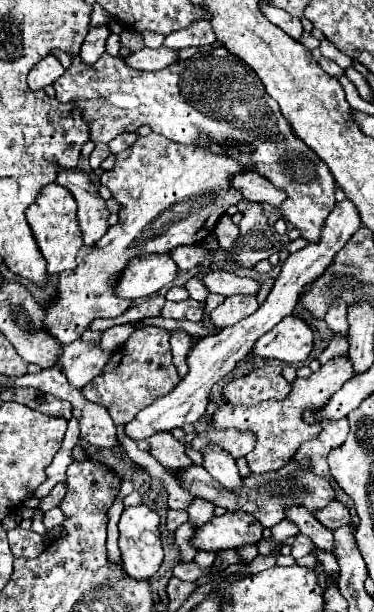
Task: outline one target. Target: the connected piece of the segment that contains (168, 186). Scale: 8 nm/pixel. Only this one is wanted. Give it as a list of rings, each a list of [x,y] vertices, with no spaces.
[[[149,134],[145,138],[137,138],[137,142],[129,150],[117,154],[115,166],[109,172],[103,172],[99,182],[107,186],[113,192],[113,198],[123,206],[123,210],[119,212],[119,224],[109,228],[109,232],[97,242],[97,248],[89,250],[87,246],[83,246],[79,250],[77,268],[61,272],[59,296],[45,314],[45,328],[55,338],[59,338],[61,344],[71,344],[73,340],[81,338],[81,334],[89,328],[89,324],[95,318],[117,318],[133,304],[113,294],[113,284],[117,282],[121,270],[127,266],[127,260],[137,254],[166,253],[177,246],[197,244],[199,240],[207,238],[207,232],[213,232],[217,220],[227,212],[227,208],[239,202],[239,190],[231,186],[231,180],[237,174],[249,172],[253,168],[253,148],[249,148],[243,142],[229,142],[229,146],[241,148],[239,160],[225,154],[217,154],[205,144],[175,144],[159,134]]]

